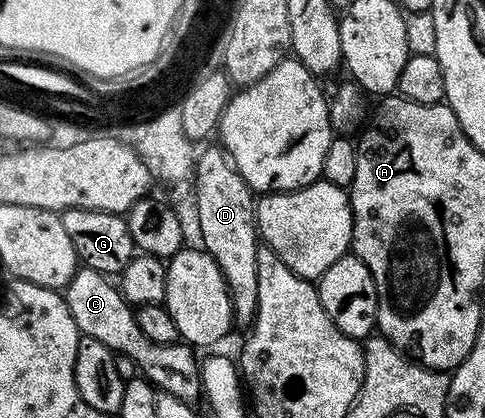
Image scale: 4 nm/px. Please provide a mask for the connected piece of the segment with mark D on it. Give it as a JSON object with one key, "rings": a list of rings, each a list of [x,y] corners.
{"rings":[[[220,146],[200,149],[191,183],[193,192],[197,195],[200,247],[208,252],[211,258],[215,258],[215,262],[221,267],[221,273],[229,287],[234,325],[238,329],[248,329],[257,316],[259,302],[259,233],[255,193],[238,174],[229,153]]]}

